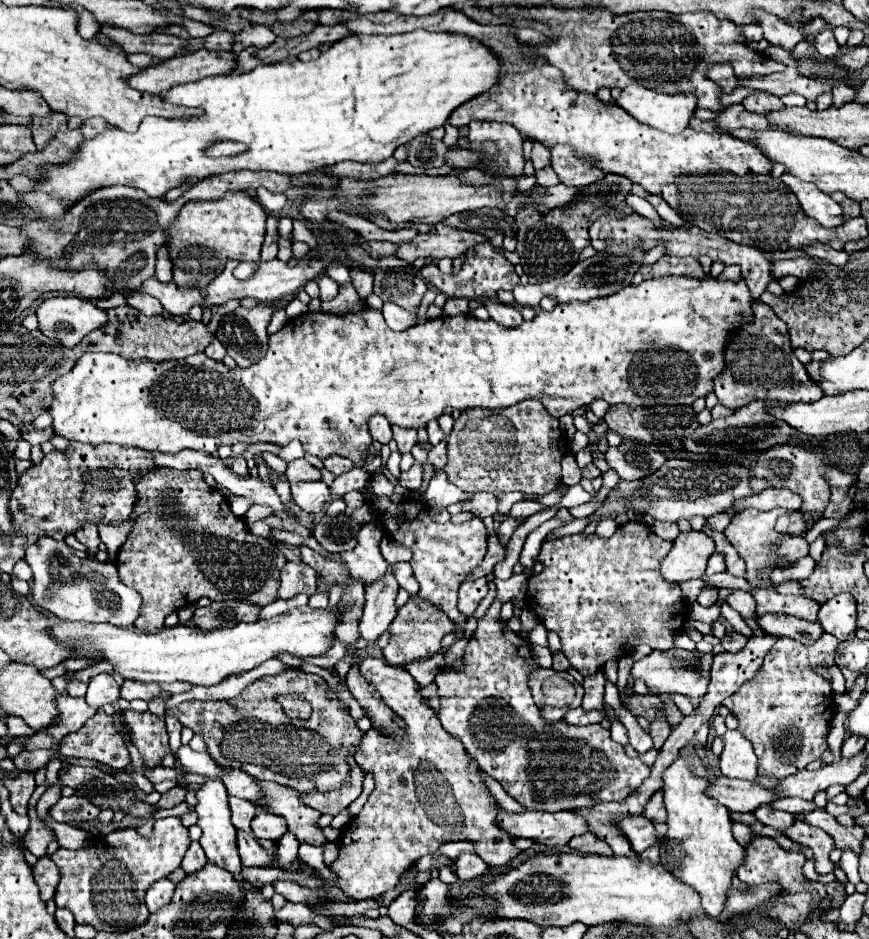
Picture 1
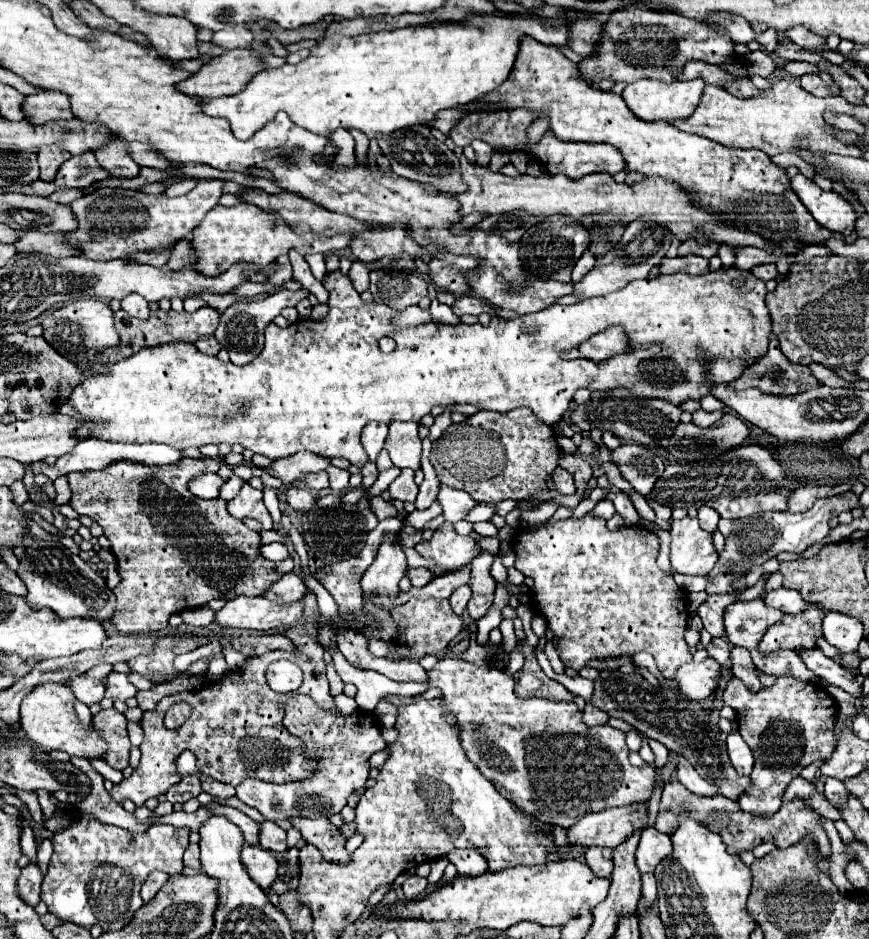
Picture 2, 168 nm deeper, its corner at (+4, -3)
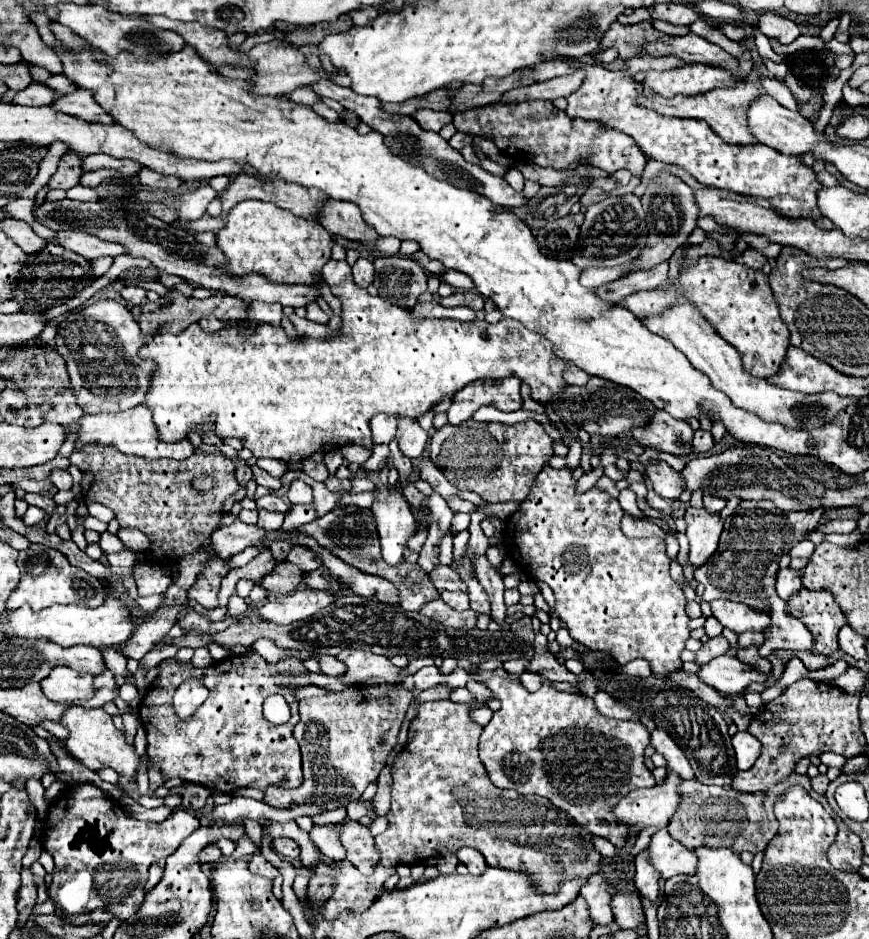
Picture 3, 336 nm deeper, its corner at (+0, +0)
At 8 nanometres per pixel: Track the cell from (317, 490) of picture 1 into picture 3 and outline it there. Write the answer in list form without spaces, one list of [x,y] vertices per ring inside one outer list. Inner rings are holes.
[[[296,479],[290,487],[288,487],[288,499],[290,503],[300,503],[300,505],[308,505],[312,503],[312,489],[302,481],[302,479]]]

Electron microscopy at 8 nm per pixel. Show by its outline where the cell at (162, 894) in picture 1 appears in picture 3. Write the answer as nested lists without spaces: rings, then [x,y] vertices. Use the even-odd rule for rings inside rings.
[[[164,861],[162,863],[154,863],[152,865],[152,869],[150,869],[150,875],[148,875],[148,881],[146,881],[146,891],[150,891],[150,889],[154,889],[156,887],[156,883],[162,879],[162,875],[164,875]]]

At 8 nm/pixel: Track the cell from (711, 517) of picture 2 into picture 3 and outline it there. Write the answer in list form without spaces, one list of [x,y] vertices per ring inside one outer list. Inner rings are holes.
[[[704,497],[704,509],[708,513],[720,513],[726,507],[726,501],[720,497]]]

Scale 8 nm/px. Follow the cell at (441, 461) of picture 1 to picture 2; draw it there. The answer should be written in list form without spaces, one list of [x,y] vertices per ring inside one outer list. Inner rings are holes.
[[[426,438],[424,440],[424,450],[422,450],[422,472],[424,472],[424,482],[420,486],[420,492],[418,492],[418,498],[416,498],[416,508],[418,510],[426,510],[432,506],[432,502],[436,500],[436,494],[438,494],[438,478],[436,478],[436,472],[430,464],[430,446],[432,442]]]

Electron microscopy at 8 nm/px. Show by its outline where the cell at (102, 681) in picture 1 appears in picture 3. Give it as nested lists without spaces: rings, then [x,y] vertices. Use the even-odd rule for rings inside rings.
[[[56,667],[52,673],[40,683],[44,695],[54,703],[74,701],[74,699],[90,699],[94,697],[94,675],[78,673],[68,667]]]

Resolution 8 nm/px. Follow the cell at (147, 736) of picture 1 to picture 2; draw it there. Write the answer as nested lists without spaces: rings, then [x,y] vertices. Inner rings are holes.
[[[298,624],[298,626],[294,626],[294,628],[290,628],[290,640],[292,640],[292,644],[296,646],[296,652],[284,652],[284,650],[274,650],[274,652],[266,652],[266,654],[262,654],[262,656],[254,656],[254,658],[248,658],[246,660],[246,664],[242,666],[242,668],[234,668],[234,670],[230,670],[222,680],[216,680],[216,682],[210,682],[210,684],[206,684],[204,688],[200,688],[200,690],[192,690],[192,692],[182,692],[182,694],[176,694],[176,696],[184,696],[184,700],[186,702],[190,702],[192,706],[194,706],[194,712],[192,712],[192,716],[180,726],[180,728],[176,728],[176,730],[168,730],[168,728],[164,728],[164,724],[162,724],[162,720],[164,720],[164,714],[166,714],[166,710],[176,702],[176,698],[172,698],[172,696],[166,696],[166,698],[162,698],[158,704],[156,704],[156,708],[154,710],[150,710],[150,712],[144,712],[144,716],[142,716],[142,720],[140,720],[140,726],[142,726],[142,730],[144,730],[144,742],[140,744],[140,750],[142,750],[142,760],[140,760],[140,766],[134,770],[134,774],[128,778],[128,780],[124,780],[122,784],[118,784],[118,786],[114,786],[112,788],[112,792],[110,792],[110,796],[112,796],[112,800],[114,802],[122,802],[122,800],[132,800],[136,806],[142,806],[148,798],[158,798],[158,796],[162,796],[162,794],[166,794],[166,790],[170,788],[170,786],[174,786],[174,784],[178,784],[180,782],[180,772],[178,772],[178,768],[176,768],[176,760],[178,760],[178,756],[184,752],[184,750],[190,750],[194,756],[196,756],[196,768],[198,768],[198,772],[202,772],[202,774],[206,774],[206,776],[210,776],[210,778],[214,778],[214,780],[218,780],[218,782],[224,782],[224,784],[232,784],[232,786],[240,786],[246,778],[252,778],[252,776],[256,776],[258,780],[264,780],[264,782],[294,782],[294,780],[302,780],[302,778],[306,778],[306,776],[312,776],[314,774],[314,762],[310,762],[310,760],[306,760],[304,758],[304,754],[302,754],[302,742],[298,740],[298,738],[294,738],[294,736],[290,736],[288,734],[288,730],[284,728],[284,724],[282,724],[282,720],[284,720],[284,706],[286,706],[286,702],[290,700],[290,696],[292,694],[296,694],[296,692],[300,692],[300,694],[308,694],[322,710],[334,710],[336,706],[334,706],[334,698],[330,696],[330,692],[328,692],[328,678],[326,678],[326,664],[324,664],[324,648],[320,648],[320,644],[316,642],[316,626],[314,624]],[[284,659],[290,660],[291,662],[296,662],[300,668],[302,668],[302,672],[304,672],[304,684],[302,684],[302,688],[300,690],[296,690],[296,692],[290,692],[290,694],[278,694],[278,692],[274,692],[268,684],[266,684],[266,668],[268,668],[268,664],[272,664],[272,662]]]

